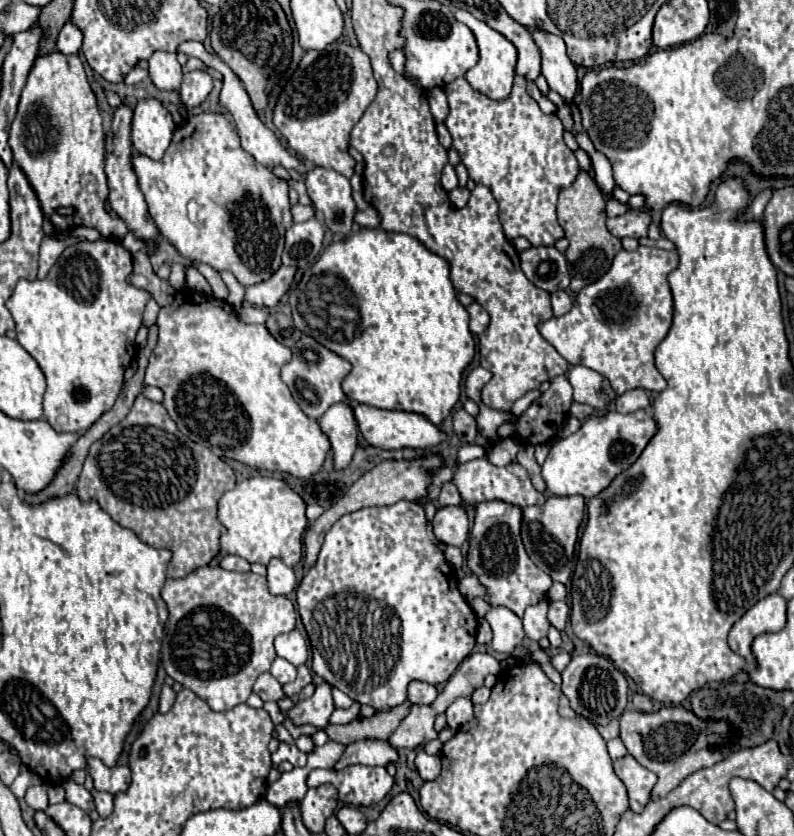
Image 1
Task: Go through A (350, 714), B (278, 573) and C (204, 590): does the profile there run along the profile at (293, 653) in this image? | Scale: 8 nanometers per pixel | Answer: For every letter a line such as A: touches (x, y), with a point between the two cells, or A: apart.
A: apart
B: apart
C: touches (277, 636)

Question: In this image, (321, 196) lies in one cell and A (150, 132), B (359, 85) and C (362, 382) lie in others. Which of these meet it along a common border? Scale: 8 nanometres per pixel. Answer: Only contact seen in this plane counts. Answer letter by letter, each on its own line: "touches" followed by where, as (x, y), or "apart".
A: apart
B: touches (333, 169)
C: touches (346, 237)

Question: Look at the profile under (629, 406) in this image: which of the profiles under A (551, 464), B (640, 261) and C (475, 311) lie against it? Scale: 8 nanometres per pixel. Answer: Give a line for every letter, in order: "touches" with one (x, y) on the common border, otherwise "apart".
A: touches (631, 412)
B: touches (633, 389)
C: apart

